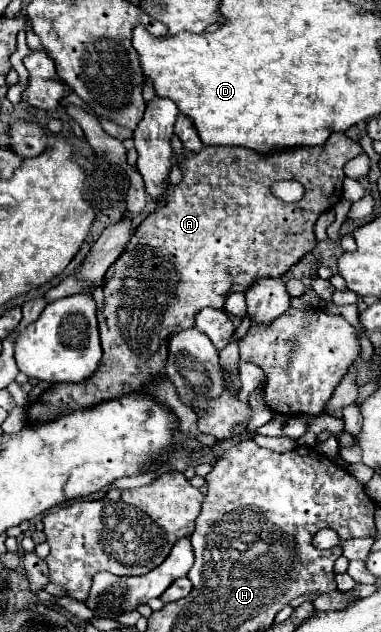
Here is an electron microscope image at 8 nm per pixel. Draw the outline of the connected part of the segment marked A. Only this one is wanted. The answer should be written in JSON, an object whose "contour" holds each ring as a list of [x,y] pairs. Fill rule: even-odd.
{"contour":[[[336,132],[332,134],[324,146],[316,146],[316,148],[306,148],[306,146],[298,146],[298,148],[286,148],[286,150],[280,150],[280,152],[270,152],[270,154],[260,154],[260,152],[254,152],[250,148],[242,148],[242,146],[204,146],[200,152],[190,152],[186,148],[182,148],[180,154],[174,154],[172,158],[172,164],[176,164],[180,170],[182,170],[182,180],[178,184],[170,184],[166,188],[166,200],[164,202],[158,202],[156,204],[156,210],[152,214],[146,216],[146,220],[134,230],[130,242],[126,244],[122,256],[108,268],[106,276],[104,276],[104,284],[102,284],[102,290],[104,290],[104,306],[102,310],[98,310],[98,328],[100,328],[100,340],[102,340],[102,366],[94,372],[94,378],[86,380],[86,382],[80,382],[80,384],[58,384],[58,386],[52,386],[50,388],[50,394],[46,394],[46,398],[40,398],[36,404],[28,406],[26,408],[26,414],[28,414],[28,424],[42,424],[42,422],[48,422],[48,420],[54,420],[70,410],[78,410],[78,408],[86,408],[86,406],[94,406],[102,400],[110,400],[110,398],[116,398],[118,394],[128,394],[130,390],[144,390],[144,384],[152,380],[154,374],[160,374],[164,372],[164,368],[146,368],[146,364],[152,360],[154,354],[160,354],[166,350],[166,344],[172,336],[172,332],[178,332],[178,330],[186,330],[186,328],[192,328],[194,326],[194,316],[198,310],[210,306],[210,308],[222,308],[224,306],[224,300],[228,294],[232,292],[244,292],[250,282],[254,282],[256,278],[260,276],[272,276],[272,278],[280,278],[286,270],[290,270],[292,264],[296,264],[306,252],[310,252],[314,246],[316,246],[316,238],[314,238],[314,224],[318,220],[320,214],[324,214],[326,210],[334,208],[334,204],[342,198],[342,180],[344,180],[344,164],[356,156],[360,156],[364,150],[362,146],[352,140],[350,136],[346,136],[344,132]],[[278,180],[298,180],[302,186],[304,186],[304,196],[302,200],[298,202],[282,202],[280,198],[276,198],[272,194],[272,184],[278,182]]]}

